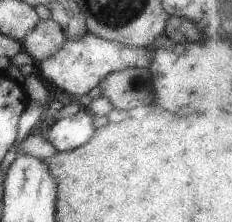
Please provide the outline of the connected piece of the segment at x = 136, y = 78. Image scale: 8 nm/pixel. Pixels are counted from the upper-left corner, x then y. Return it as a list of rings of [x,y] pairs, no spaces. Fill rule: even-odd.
[[[148,67],[127,68],[108,74],[100,86],[103,96],[108,98],[114,108],[132,110],[142,106],[152,106],[152,76]]]

